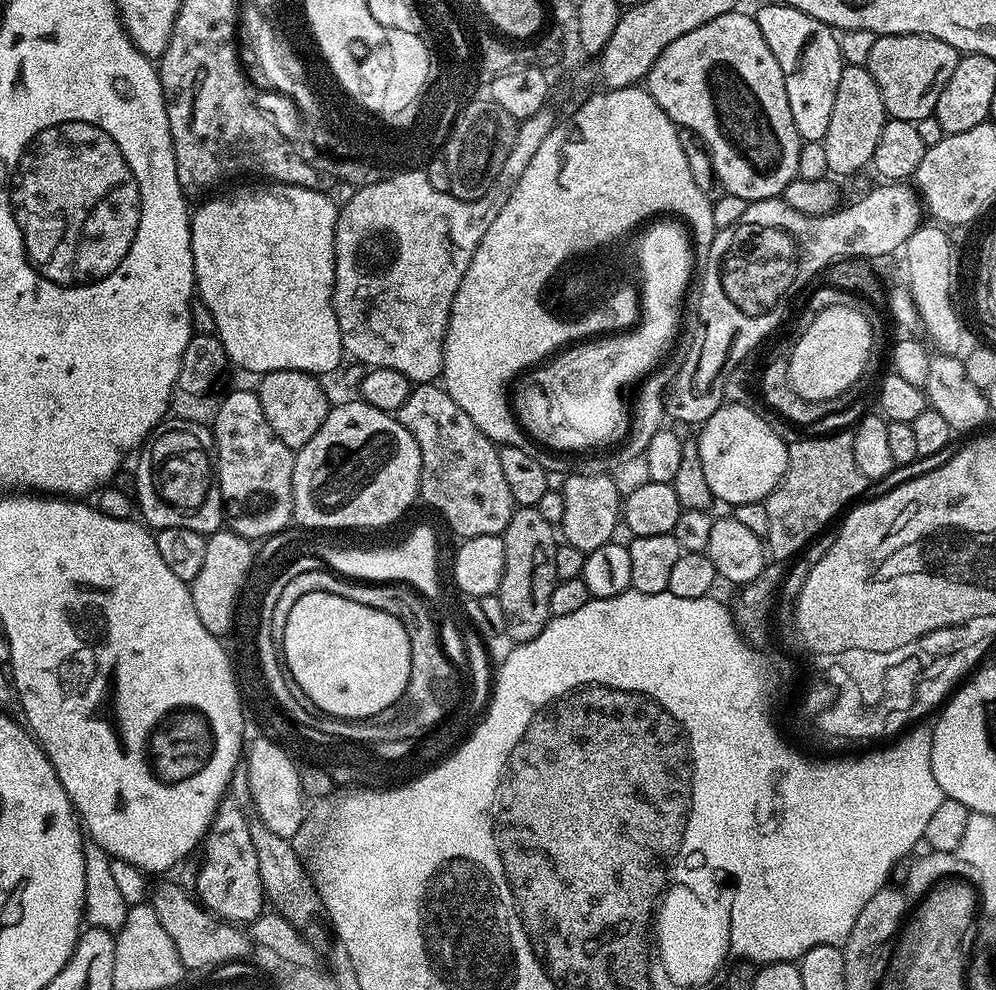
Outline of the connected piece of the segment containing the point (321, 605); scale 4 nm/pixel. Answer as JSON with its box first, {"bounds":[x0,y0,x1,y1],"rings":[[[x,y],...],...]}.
{"bounds":[288,598,410,722],"rings":[[[330,598],[296,599],[296,612],[289,619],[288,654],[290,668],[296,672],[298,686],[305,688],[322,705],[329,717],[349,722],[364,722],[376,718],[379,712],[401,703],[410,678],[410,638],[402,630],[402,622],[382,610],[346,606],[345,600]]]}

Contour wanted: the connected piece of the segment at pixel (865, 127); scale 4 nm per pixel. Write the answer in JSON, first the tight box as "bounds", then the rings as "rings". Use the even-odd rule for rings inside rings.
{"bounds":[822,63,889,177],"rings":[[[845,63],[842,78],[838,82],[838,94],[834,94],[834,110],[830,114],[830,127],[822,143],[826,146],[826,166],[833,177],[852,176],[871,165],[874,150],[878,150],[878,138],[882,138],[882,126],[889,119],[882,102],[882,90],[874,82],[874,74],[865,65]]]}

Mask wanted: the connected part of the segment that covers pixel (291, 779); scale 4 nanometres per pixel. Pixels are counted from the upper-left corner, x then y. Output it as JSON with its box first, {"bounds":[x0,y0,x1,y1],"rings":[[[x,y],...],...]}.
{"bounds":[246,734,306,838],"rings":[[[263,734],[257,736],[257,740],[249,739],[246,744],[246,763],[254,806],[270,830],[284,837],[296,838],[304,824],[304,804],[306,805],[298,772],[287,756],[286,748]]]}

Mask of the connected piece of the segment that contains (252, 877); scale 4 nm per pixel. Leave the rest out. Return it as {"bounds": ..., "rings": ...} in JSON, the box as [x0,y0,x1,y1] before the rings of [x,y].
{"bounds":[195,798,266,926],"rings":[[[231,798],[225,799],[216,810],[202,845],[204,861],[196,872],[195,895],[213,916],[237,926],[248,926],[266,912],[262,878],[250,831],[242,810]]]}

